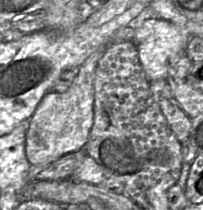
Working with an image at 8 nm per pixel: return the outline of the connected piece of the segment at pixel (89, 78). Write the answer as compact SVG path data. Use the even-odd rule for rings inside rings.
M130 25L119 28L77 68L77 75L65 92L48 92L29 119L25 153L31 165L47 166L63 155L84 149L93 124L94 74L100 58L113 43L133 41L135 29Z

